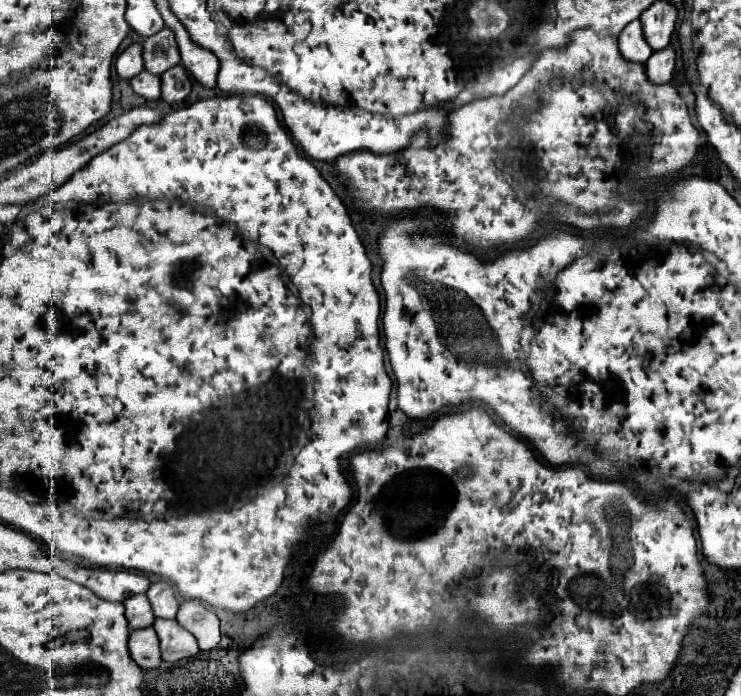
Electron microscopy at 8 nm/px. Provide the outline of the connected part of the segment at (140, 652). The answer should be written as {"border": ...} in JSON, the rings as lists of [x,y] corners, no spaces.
{"border":[[[153,628],[145,630],[131,630],[129,636],[129,652],[131,658],[145,670],[157,670],[163,660],[161,660],[161,650],[159,650],[159,640]]]}

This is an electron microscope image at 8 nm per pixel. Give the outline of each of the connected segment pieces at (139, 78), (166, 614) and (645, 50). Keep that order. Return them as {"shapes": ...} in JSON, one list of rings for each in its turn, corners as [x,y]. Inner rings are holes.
{"shapes":[[[[143,70],[129,84],[135,94],[139,94],[147,100],[159,100],[159,96],[161,96],[161,80],[159,80],[159,76],[153,76],[151,72]]],[[[159,580],[159,582],[151,584],[147,590],[147,598],[149,598],[157,618],[175,618],[175,614],[179,610],[179,600],[169,582]]],[[[635,20],[633,24],[627,24],[625,30],[619,34],[617,38],[619,42],[619,50],[621,50],[621,56],[629,62],[639,62],[639,64],[645,64],[645,60],[651,56],[651,48],[649,44],[645,42],[643,38],[643,32],[641,32],[641,24],[639,20]]]]}

